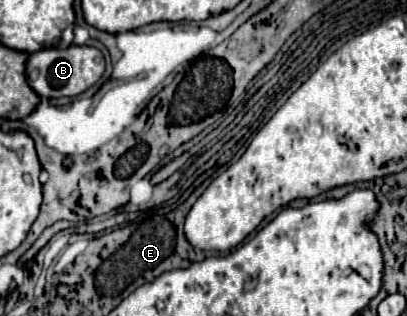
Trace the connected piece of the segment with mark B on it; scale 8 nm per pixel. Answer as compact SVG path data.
M68 46L68 48L48 48L28 56L26 60L26 80L30 88L42 98L62 98L78 96L92 88L104 74L104 56L98 48L90 46Z

